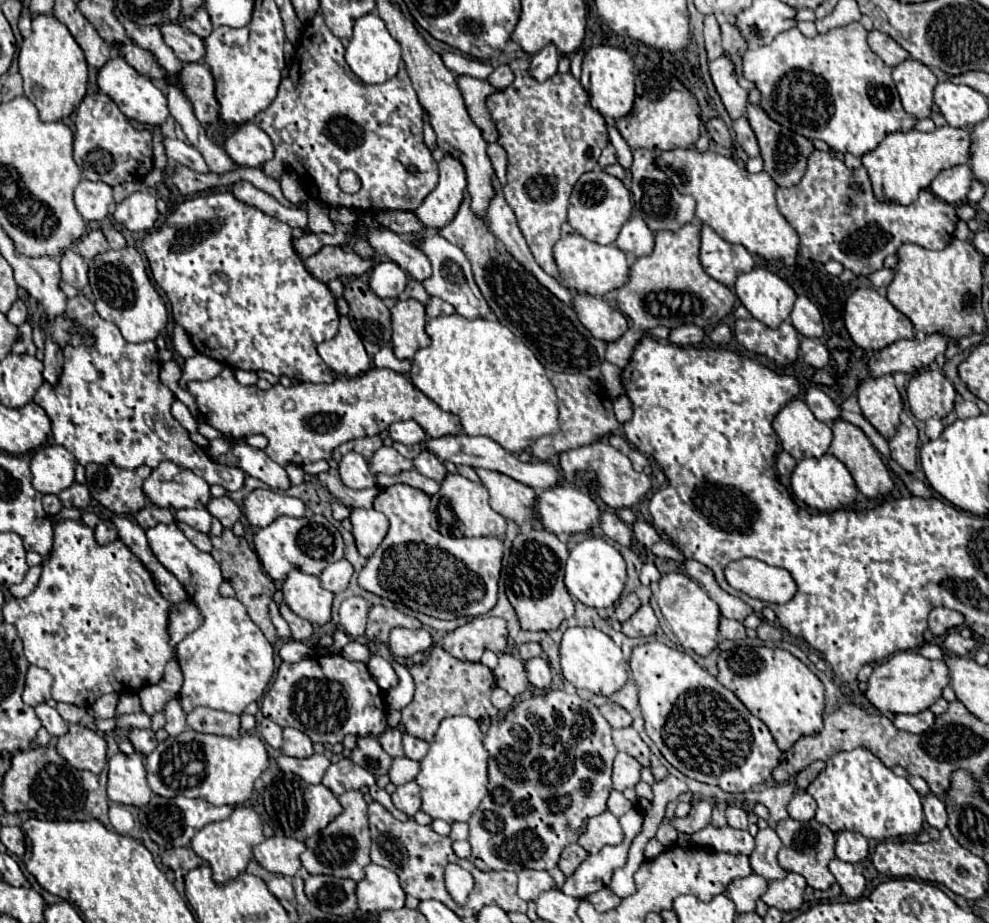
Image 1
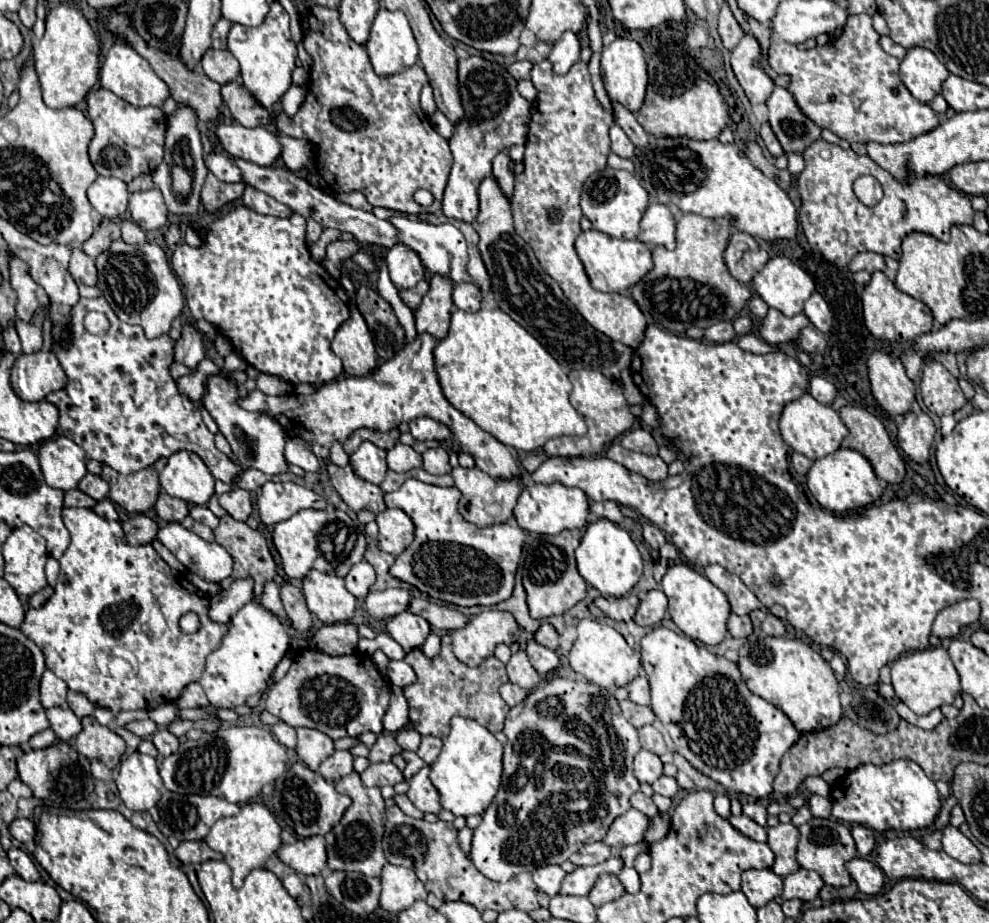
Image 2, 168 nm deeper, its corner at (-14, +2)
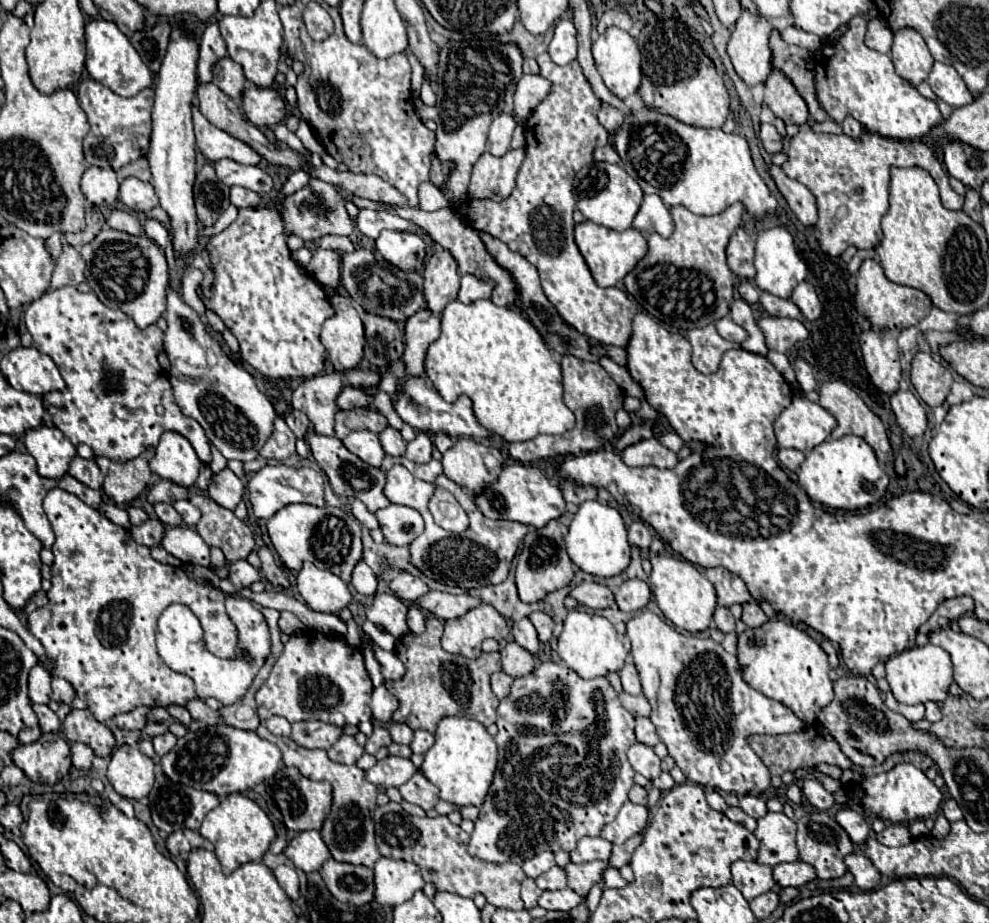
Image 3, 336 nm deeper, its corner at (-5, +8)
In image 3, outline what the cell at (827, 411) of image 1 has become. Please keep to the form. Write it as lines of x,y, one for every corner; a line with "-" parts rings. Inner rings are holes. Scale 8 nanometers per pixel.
794,358
792,360
792,368
796,372
796,380
800,382
802,390
804,392
810,392
810,390
816,390
816,380
814,380
814,372
812,372
812,366
802,360
802,358

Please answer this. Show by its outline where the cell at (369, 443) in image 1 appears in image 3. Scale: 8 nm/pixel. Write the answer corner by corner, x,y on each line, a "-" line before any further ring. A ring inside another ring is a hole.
352,408
352,410
338,410
336,414
336,436
342,440
352,430
372,430
380,434
388,426
388,420
370,410
370,408

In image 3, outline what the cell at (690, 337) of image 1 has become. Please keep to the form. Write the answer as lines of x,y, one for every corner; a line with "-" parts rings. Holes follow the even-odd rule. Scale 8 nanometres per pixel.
730,318
718,320
716,322
716,330
718,330
718,334
722,338
726,338
730,342
738,342
740,344
740,342
744,342
748,338
748,332
742,326
738,326
734,320
730,320

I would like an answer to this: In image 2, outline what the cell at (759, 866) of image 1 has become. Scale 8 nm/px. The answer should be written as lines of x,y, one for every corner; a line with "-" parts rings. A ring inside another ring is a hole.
777,824
775,828
767,828
767,832
769,832
767,844
775,854
775,864
771,870
781,878
785,878
791,872
797,872
799,864
795,860
795,850
799,830
793,824

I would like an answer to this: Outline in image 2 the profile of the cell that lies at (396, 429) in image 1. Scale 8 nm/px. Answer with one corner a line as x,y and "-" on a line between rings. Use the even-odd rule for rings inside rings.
415,418
409,422
409,430
415,440
445,440
451,436
449,428
433,418

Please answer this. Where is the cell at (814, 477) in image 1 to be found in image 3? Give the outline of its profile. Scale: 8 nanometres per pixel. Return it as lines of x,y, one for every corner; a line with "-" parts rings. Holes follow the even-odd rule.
848,434
838,440
828,438
822,444
818,444
814,450
808,452
804,464
798,468
798,484
806,490
806,494
810,496
812,502
818,502
828,508
838,508
838,510
860,510
870,504
876,504
886,494
888,474
880,468
874,450
862,438

